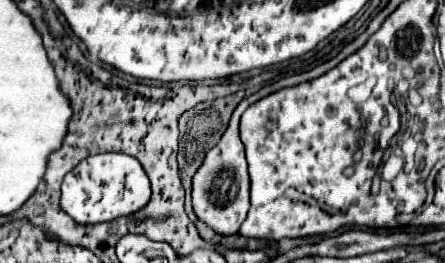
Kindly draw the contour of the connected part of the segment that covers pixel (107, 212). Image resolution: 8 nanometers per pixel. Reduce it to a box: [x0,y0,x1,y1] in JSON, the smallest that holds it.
[61,154,151,224]

